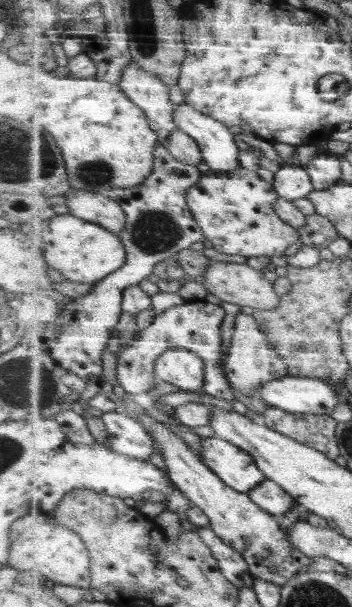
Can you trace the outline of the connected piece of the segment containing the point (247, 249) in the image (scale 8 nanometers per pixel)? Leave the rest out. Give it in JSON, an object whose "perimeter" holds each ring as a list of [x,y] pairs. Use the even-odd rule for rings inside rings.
{"perimeter":[[[244,167],[228,173],[209,170],[187,198],[214,249],[222,254],[243,255],[246,258],[285,255],[292,245],[300,241],[299,229],[284,221],[275,209],[280,200],[274,184]]]}

